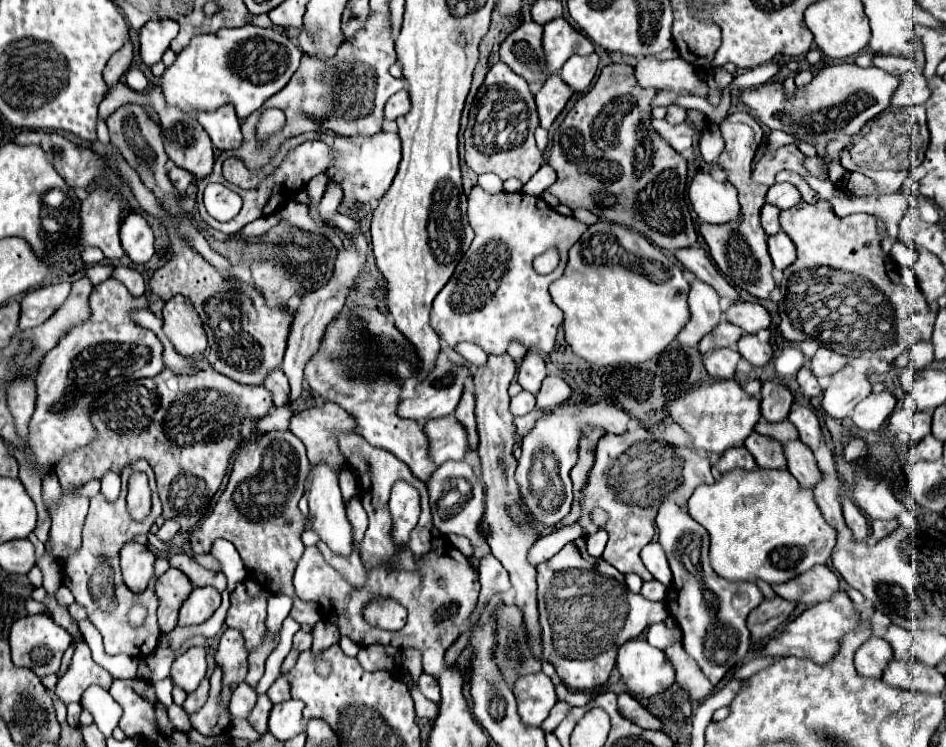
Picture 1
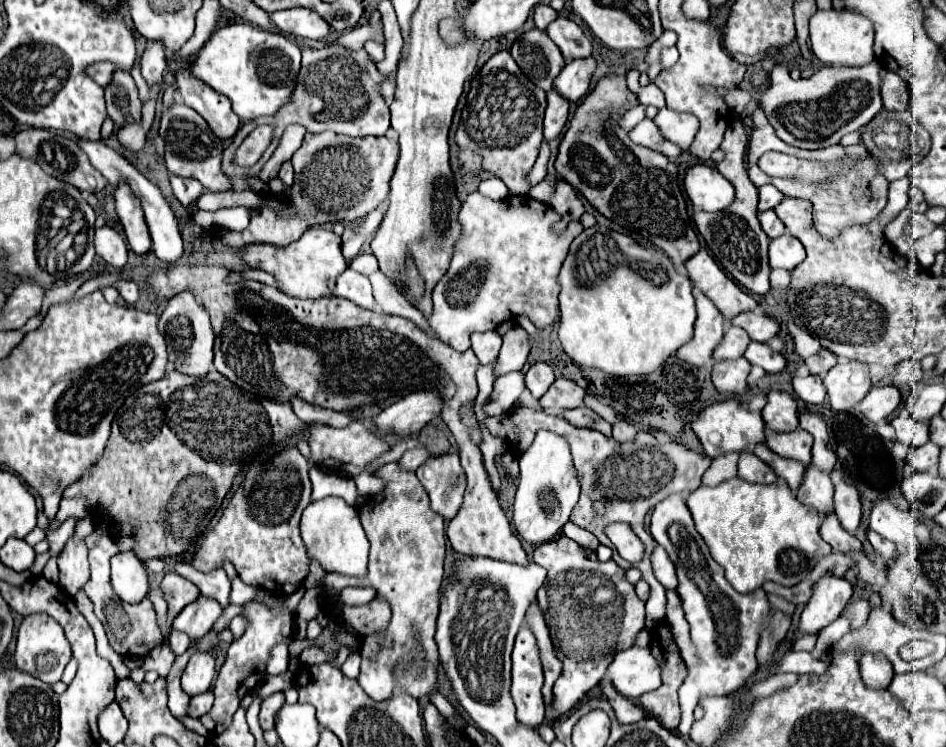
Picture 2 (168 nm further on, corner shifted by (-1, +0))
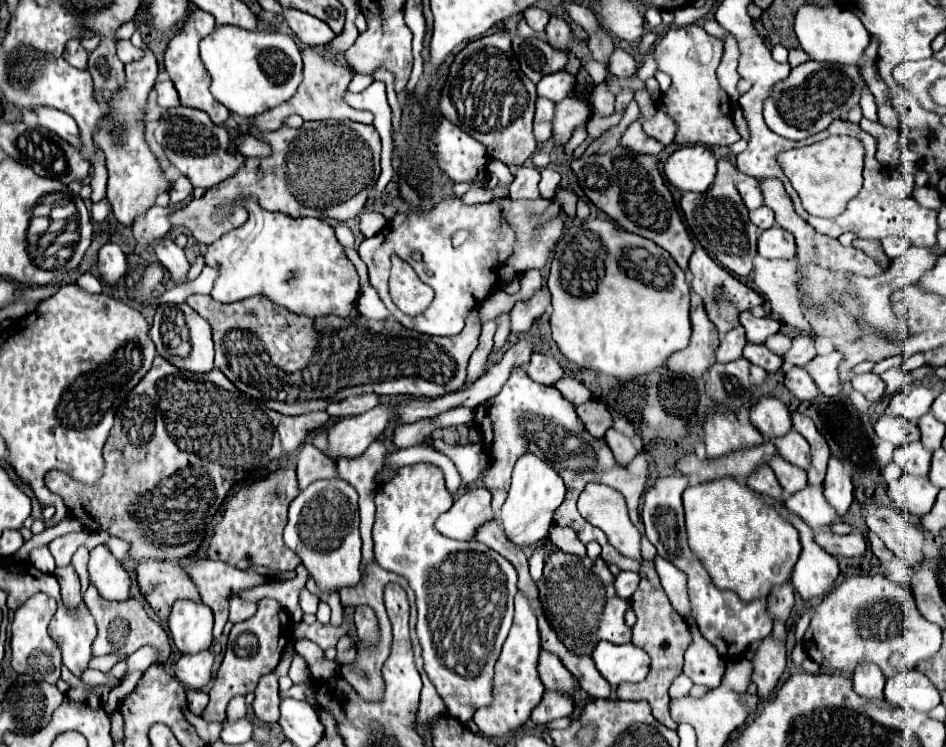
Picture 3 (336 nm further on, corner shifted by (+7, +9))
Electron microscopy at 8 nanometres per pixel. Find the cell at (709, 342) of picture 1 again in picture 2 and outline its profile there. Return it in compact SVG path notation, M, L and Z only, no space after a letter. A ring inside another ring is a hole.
M730 325L724 333L722 343L716 347L714 351L714 359L716 361L726 361L726 359L738 359L744 355L746 347L750 343L748 333L744 333L744 329Z

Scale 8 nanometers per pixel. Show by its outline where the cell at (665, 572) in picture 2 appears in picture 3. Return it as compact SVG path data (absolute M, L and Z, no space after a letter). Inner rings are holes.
M660 556L654 558L654 568L656 568L656 574L658 574L658 578L660 578L660 584L662 584L664 592L668 594L674 610L676 610L680 616L684 616L686 620L692 620L684 572L680 572L676 566L672 566L672 562L668 562L668 560L660 558Z

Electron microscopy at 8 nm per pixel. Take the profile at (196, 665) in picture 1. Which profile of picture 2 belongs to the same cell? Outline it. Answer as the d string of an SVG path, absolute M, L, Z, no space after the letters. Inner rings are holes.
M194 653L182 675L182 689L194 697L206 693L216 673L216 661L210 653Z

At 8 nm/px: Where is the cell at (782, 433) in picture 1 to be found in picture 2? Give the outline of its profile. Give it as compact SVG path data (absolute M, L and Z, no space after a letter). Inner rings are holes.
M766 429L766 445L774 453L778 453L786 459L796 459L804 465L808 465L812 459L812 453L810 453L812 435L806 433L804 429L796 429L792 433L776 433L776 431Z

